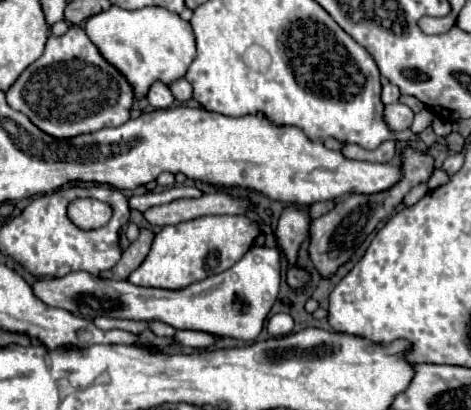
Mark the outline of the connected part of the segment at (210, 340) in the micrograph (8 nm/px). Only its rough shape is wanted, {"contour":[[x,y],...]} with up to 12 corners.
{"contour":[[177,331],[175,343],[207,349],[217,341],[201,331]]}

